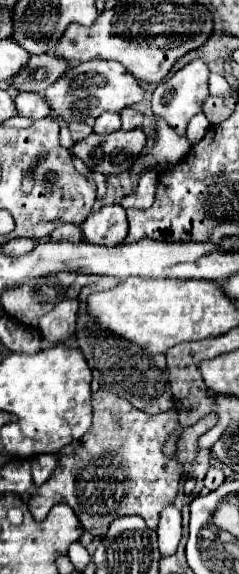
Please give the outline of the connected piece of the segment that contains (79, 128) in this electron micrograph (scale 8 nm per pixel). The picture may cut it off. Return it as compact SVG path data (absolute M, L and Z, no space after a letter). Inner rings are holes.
M70 123L68 127L72 131L72 139L74 141L80 141L80 139L84 139L84 137L88 137L92 133L92 127L84 125L84 123Z

